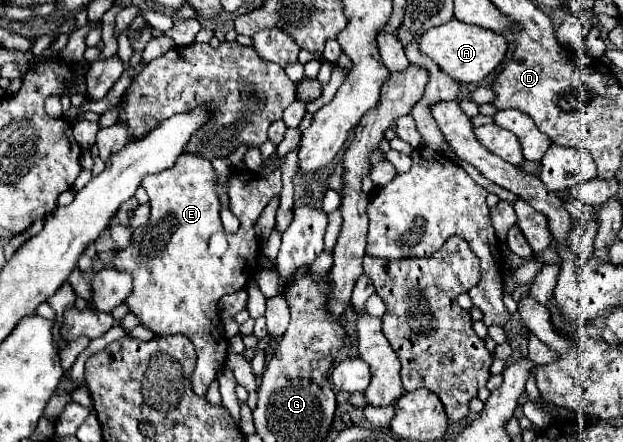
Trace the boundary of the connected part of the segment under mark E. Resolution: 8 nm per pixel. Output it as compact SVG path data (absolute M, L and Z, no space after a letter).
M184 153L178 157L178 163L172 169L162 173L150 175L142 181L152 205L152 215L146 225L140 225L132 233L132 245L128 249L118 251L114 259L114 267L122 271L130 271L134 275L134 289L132 295L126 299L130 313L140 317L142 325L152 329L156 335L172 335L182 333L186 335L196 347L196 371L192 375L194 393L206 395L206 389L212 379L222 371L226 357L228 357L228 341L220 327L218 315L218 299L226 293L240 291L248 285L248 281L258 271L258 239L254 233L256 219L268 205L268 201L280 193L282 189L282 165L284 157L278 159L278 167L270 177L260 177L248 169L232 169L228 181L228 199L232 213L240 219L240 229L234 235L224 233L220 221L220 205L218 205L218 191L214 189L214 167L210 161L198 157L198 153Z

